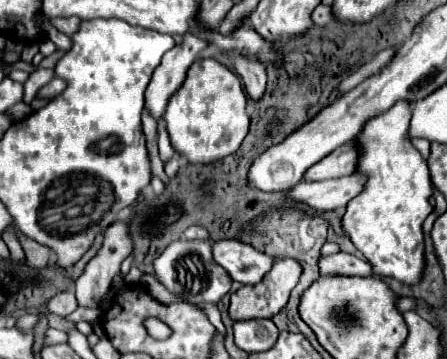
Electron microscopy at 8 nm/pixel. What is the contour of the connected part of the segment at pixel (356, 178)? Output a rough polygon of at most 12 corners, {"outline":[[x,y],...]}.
{"outline":[[358,171],[340,179],[302,181],[288,191],[316,211],[346,209],[364,189]]}

